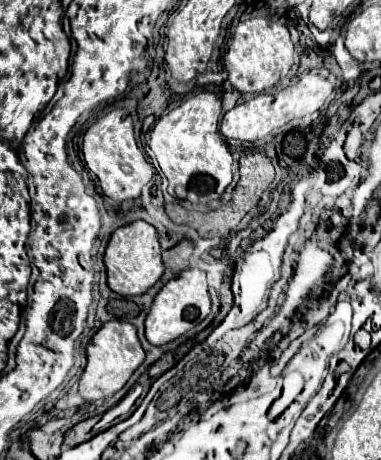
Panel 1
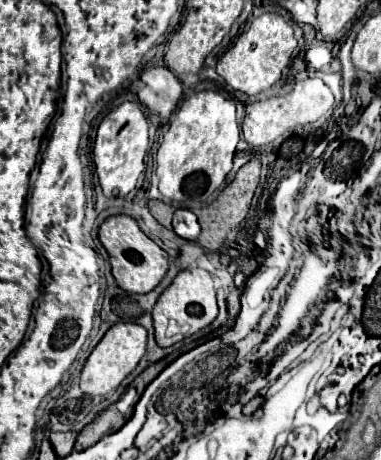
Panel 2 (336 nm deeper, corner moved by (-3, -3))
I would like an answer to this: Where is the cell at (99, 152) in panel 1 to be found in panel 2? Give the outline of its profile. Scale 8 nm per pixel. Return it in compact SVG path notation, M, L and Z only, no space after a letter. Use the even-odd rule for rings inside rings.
M123 102L115 110L105 114L105 118L97 128L97 136L93 144L93 164L101 190L107 198L127 196L135 188L137 180L145 176L147 152L149 152L147 120L137 102Z

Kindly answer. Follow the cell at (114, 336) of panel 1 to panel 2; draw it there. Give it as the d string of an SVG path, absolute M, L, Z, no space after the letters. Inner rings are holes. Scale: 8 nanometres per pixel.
M133 322L113 324L107 334L101 338L101 342L95 346L91 356L87 358L83 372L81 372L81 390L89 396L107 396L117 390L117 386L125 380L127 374L135 370L139 360L145 354L147 346L147 330L143 326L137 326Z

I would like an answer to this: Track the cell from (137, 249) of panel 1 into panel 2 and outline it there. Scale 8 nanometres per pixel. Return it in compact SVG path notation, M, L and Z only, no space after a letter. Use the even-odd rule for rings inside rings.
M125 214L109 216L99 226L99 240L109 254L109 262L111 262L115 282L125 292L147 294L163 280L163 276L167 272L167 266L169 266L167 252L161 250L149 236L145 236L143 230L139 228L139 224L131 216L125 216Z

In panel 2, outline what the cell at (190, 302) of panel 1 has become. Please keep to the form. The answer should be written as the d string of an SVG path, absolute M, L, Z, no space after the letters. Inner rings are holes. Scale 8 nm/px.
M187 268L181 270L175 280L171 282L171 286L159 296L155 308L153 308L153 322L155 322L155 338L159 346L173 346L175 342L179 342L183 336L167 336L165 330L169 326L169 320L175 320L179 324L189 324L189 334L199 332L201 328L209 326L215 318L217 318L217 298L215 298L215 286L213 286L213 278L209 276L207 270L201 268Z

